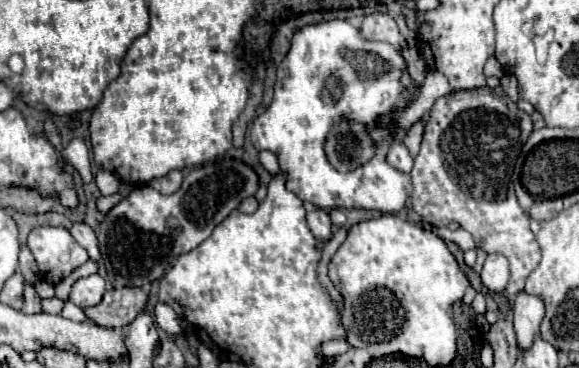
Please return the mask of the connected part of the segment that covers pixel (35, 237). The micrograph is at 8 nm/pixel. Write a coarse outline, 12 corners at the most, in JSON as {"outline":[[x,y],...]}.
{"outline":[[36,227],[28,247],[40,279],[58,285],[88,261],[64,227]]}

